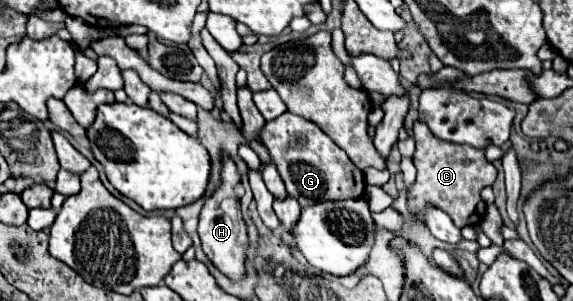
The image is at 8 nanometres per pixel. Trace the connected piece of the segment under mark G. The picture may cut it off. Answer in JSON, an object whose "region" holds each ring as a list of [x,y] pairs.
{"region":[[[285,112],[279,118],[265,122],[259,140],[269,150],[289,196],[297,198],[303,208],[323,200],[347,200],[363,196],[363,172],[353,162],[349,162],[345,150],[341,150],[329,136],[325,136],[317,124]]]}

